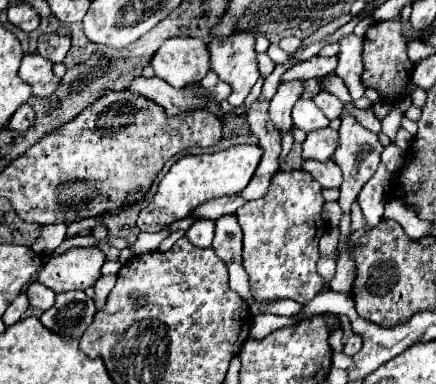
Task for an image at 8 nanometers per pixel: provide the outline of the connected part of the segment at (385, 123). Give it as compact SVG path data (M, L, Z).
M393 109L387 117L385 117L382 121L382 133L387 135L393 143L395 141L395 135L397 133L397 129L401 127L401 119L402 119L403 113L400 111Z

